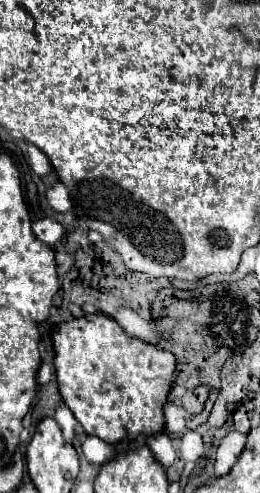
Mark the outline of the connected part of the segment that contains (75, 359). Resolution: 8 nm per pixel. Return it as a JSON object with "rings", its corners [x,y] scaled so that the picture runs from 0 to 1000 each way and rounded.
{"rings":[[[373,635],[242,655],[204,675],[212,700],[212,757],[242,817],[281,834],[335,882],[365,882],[404,899],[512,895],[535,882],[612,882],[635,874],[627,826],[665,785],[673,724],[596,700],[565,700],[519,684],[496,684],[442,647]]]}

